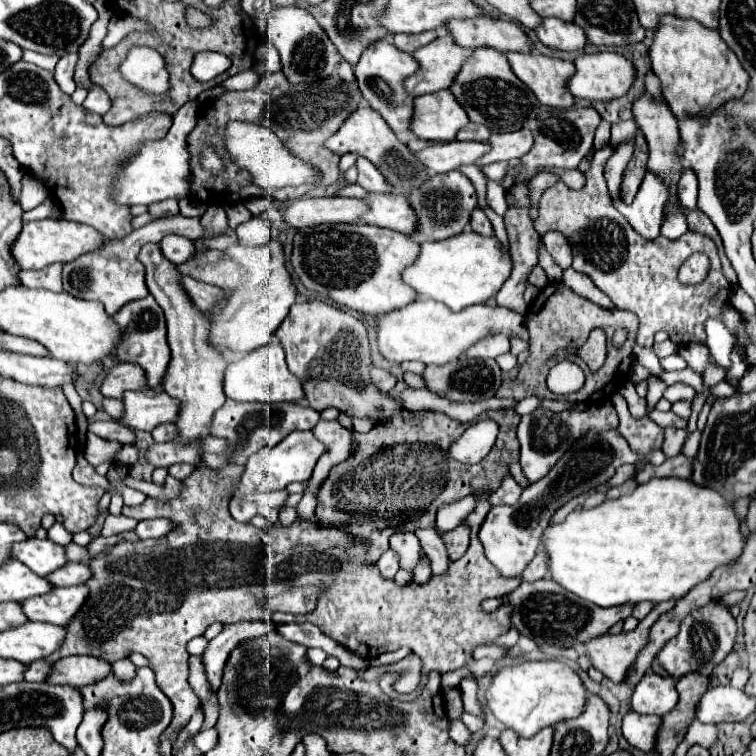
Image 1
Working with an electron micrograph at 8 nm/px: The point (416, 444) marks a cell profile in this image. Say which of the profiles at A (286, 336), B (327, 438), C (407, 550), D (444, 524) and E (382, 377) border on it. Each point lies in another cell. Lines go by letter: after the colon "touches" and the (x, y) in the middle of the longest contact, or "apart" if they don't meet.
A: touches (389, 419)
B: touches (335, 464)
C: touches (398, 531)
D: touches (449, 503)
E: apart

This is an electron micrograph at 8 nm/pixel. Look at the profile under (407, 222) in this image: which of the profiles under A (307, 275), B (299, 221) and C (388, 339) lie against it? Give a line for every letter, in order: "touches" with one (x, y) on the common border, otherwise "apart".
A: touches (387, 227)
B: touches (364, 211)
C: apart

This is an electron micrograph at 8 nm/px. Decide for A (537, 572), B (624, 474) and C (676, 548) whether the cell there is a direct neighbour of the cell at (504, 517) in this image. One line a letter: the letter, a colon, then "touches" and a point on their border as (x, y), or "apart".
A: touches (529, 562)
B: touches (617, 468)
C: touches (540, 536)

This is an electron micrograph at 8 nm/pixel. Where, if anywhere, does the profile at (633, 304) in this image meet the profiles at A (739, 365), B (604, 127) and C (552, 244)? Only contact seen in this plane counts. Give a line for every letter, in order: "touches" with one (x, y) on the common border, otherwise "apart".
A: touches (740, 351)
B: touches (603, 146)
C: touches (565, 239)

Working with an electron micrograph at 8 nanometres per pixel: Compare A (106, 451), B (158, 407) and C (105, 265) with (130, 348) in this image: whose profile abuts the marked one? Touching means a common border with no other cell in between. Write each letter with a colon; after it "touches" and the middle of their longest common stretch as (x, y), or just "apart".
A: apart
B: touches (153, 389)
C: touches (127, 303)

